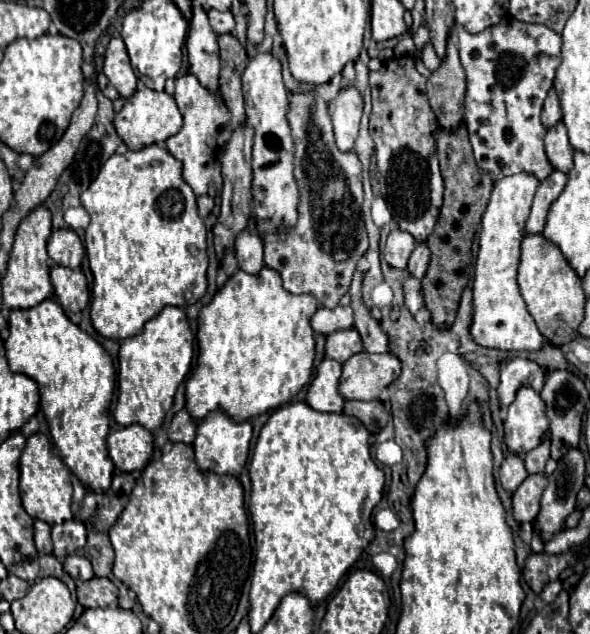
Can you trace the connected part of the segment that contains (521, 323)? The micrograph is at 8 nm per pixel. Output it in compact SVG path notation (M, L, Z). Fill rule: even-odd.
M520 173L496 181L488 207L482 215L478 233L480 249L474 265L474 315L470 325L472 339L488 349L498 351L540 351L544 337L540 335L534 319L530 317L520 289L516 283L516 269L520 261L520 241L524 237L524 223L530 215L532 197L540 181L534 175ZM522 223L522 227L518 225Z

